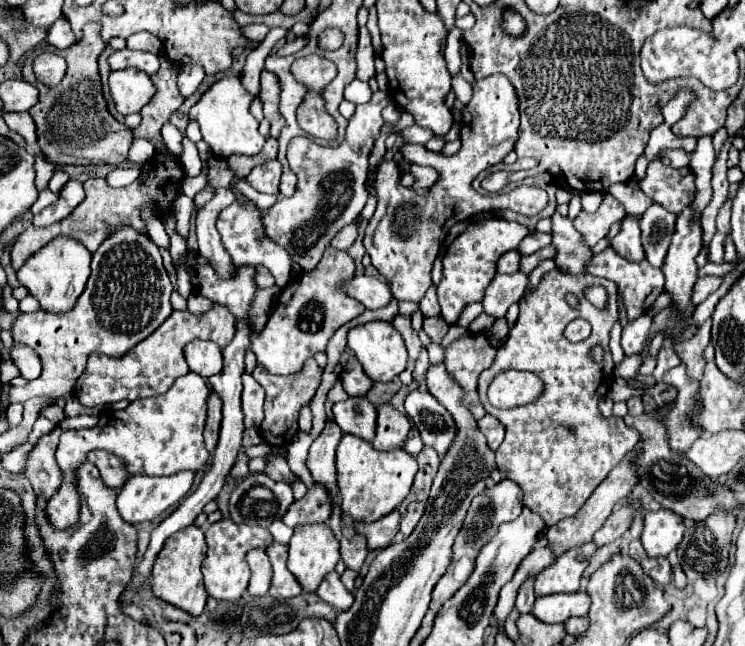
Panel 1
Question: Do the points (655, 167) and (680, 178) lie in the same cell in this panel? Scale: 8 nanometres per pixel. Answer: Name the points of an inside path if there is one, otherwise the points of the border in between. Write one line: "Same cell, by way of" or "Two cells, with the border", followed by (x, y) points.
Same cell, by way of (666, 179)

